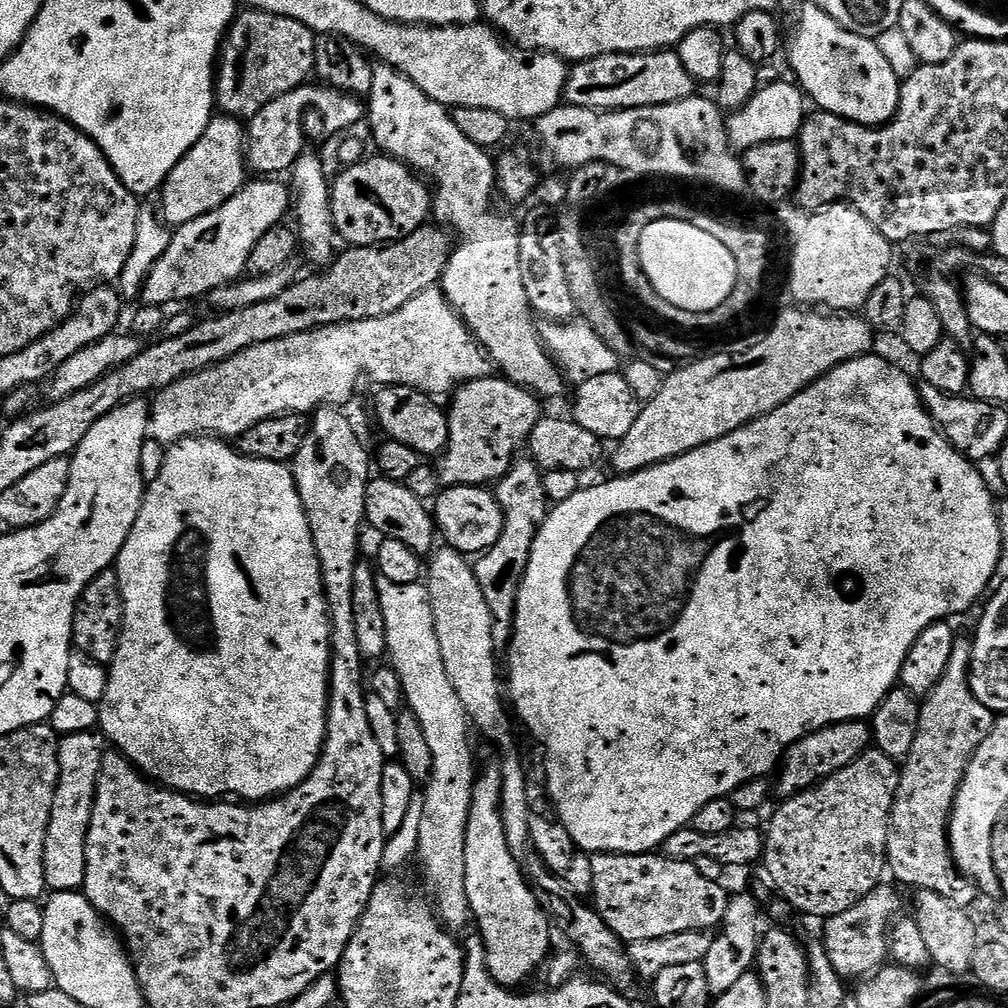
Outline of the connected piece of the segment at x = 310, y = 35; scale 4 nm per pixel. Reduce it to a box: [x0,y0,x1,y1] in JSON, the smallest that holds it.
[216,11,316,118]

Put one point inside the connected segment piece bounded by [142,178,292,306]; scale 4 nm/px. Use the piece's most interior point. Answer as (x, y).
(208, 253)

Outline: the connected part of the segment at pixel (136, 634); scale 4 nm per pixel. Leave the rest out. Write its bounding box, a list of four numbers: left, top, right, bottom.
[99,434,332,802]

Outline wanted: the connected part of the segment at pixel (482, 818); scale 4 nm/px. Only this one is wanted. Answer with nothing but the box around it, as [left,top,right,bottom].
[466,773,554,986]

